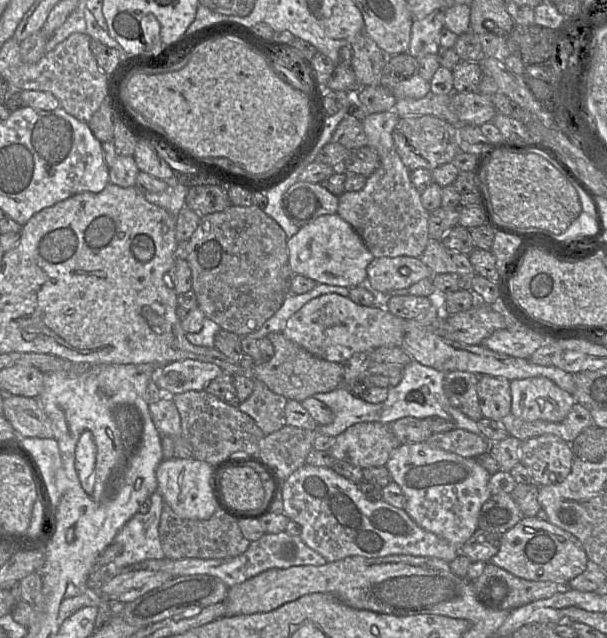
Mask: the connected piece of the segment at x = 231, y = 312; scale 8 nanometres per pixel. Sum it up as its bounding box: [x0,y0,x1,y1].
[187,205,292,336]

